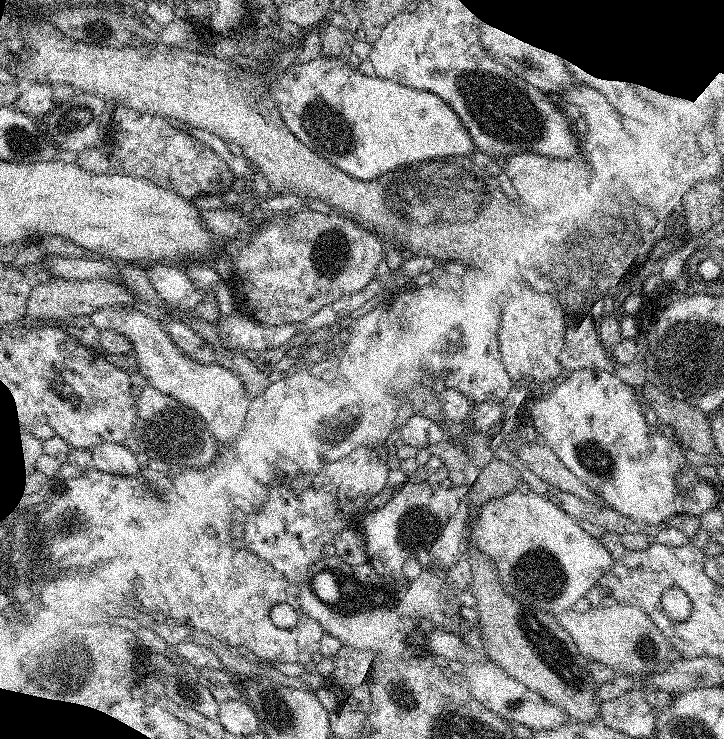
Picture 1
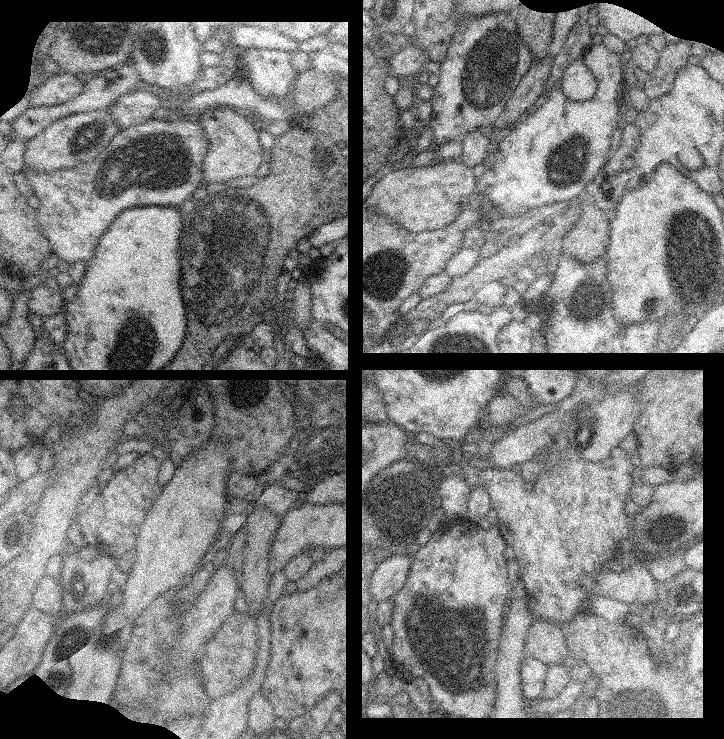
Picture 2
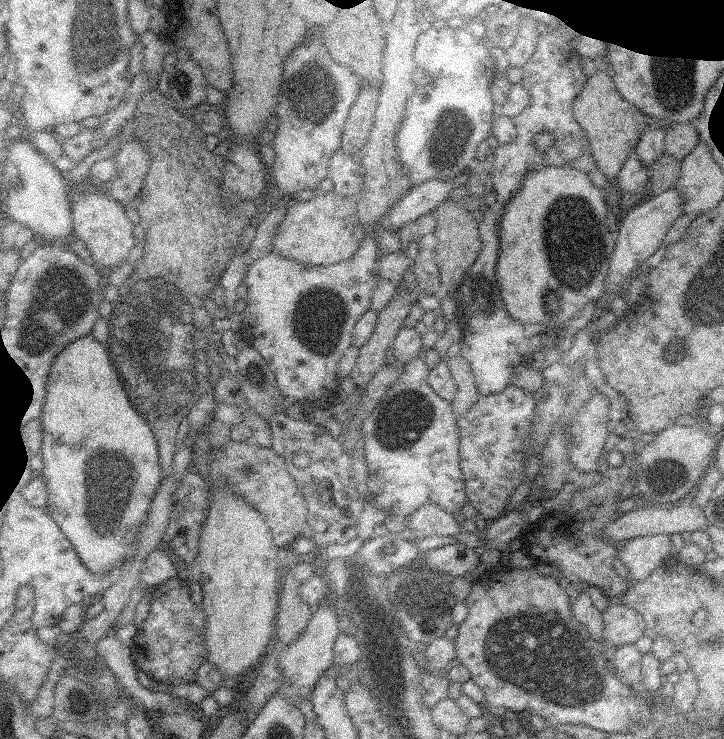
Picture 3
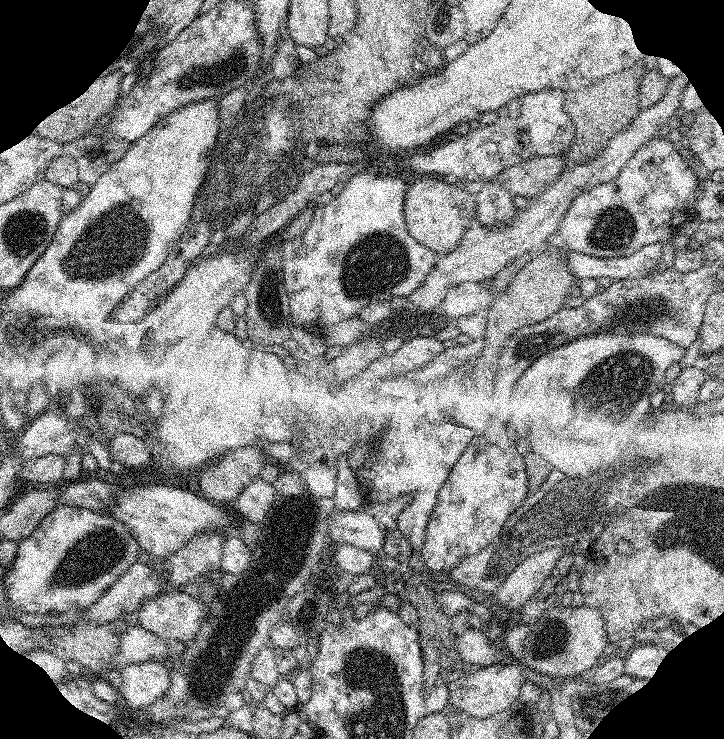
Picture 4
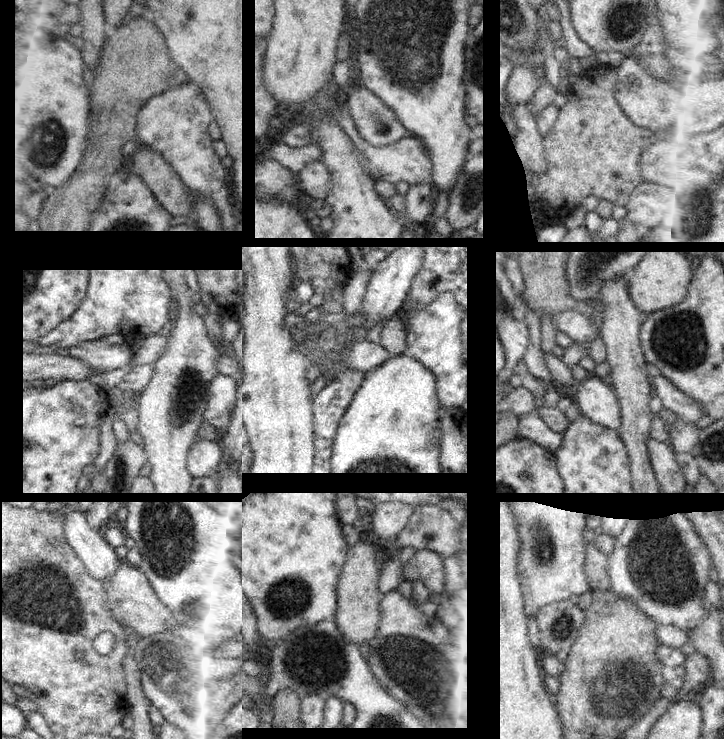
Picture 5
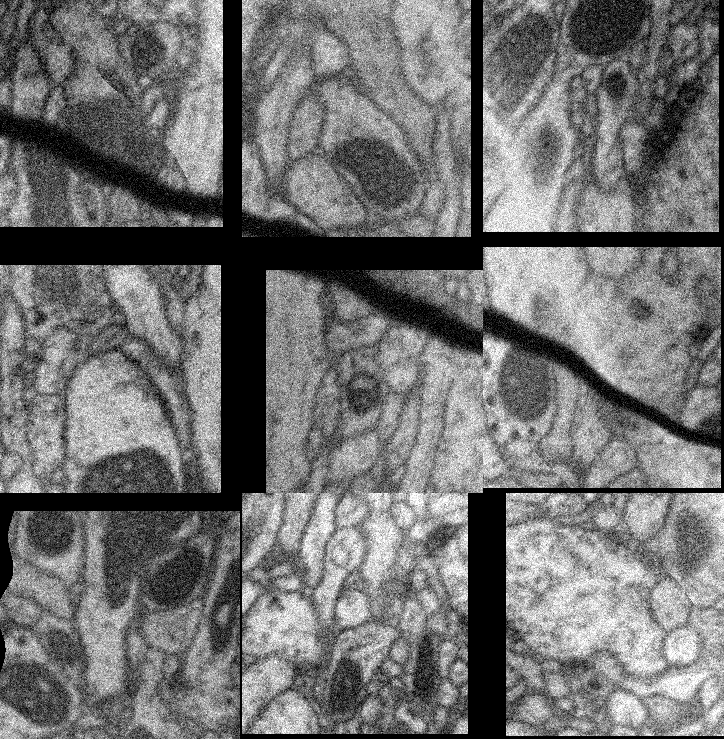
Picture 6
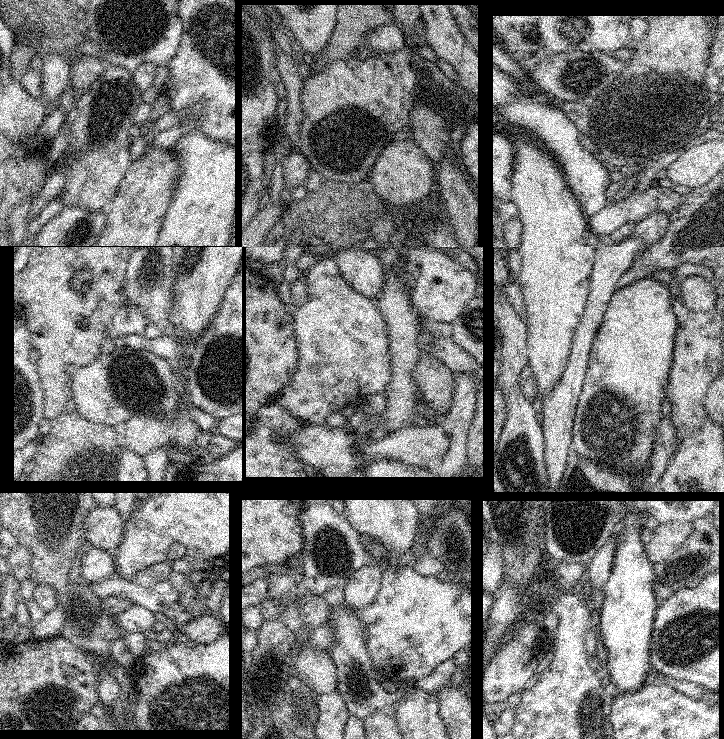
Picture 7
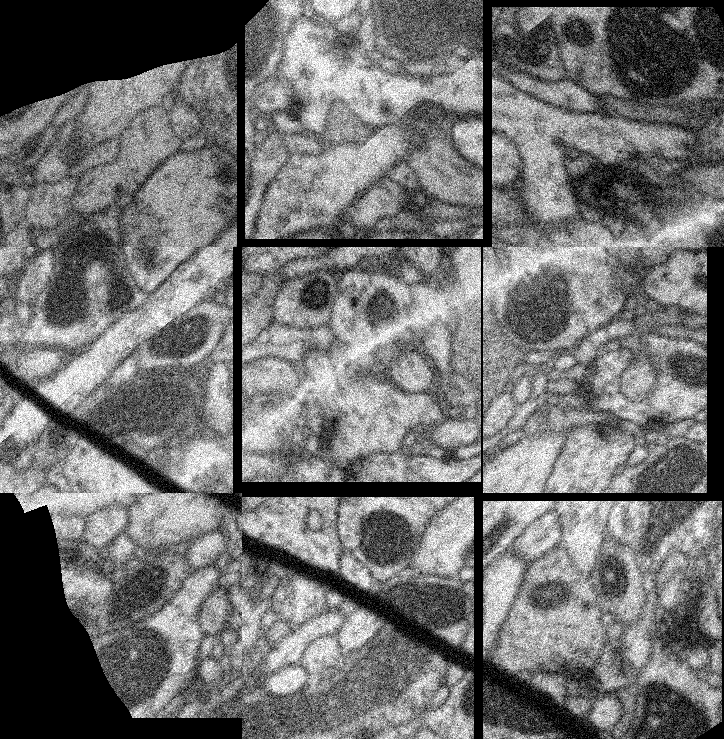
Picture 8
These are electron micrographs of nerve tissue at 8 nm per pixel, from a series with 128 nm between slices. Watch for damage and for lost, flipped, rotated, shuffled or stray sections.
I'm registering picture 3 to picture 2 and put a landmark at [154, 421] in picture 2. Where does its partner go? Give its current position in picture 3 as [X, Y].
[159, 546]

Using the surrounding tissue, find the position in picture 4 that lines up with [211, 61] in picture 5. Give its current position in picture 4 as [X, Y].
[547, 68]

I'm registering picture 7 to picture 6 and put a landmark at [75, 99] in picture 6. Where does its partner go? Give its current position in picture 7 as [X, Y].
[687, 85]

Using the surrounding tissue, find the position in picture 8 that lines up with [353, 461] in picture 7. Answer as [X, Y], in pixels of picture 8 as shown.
[260, 452]

